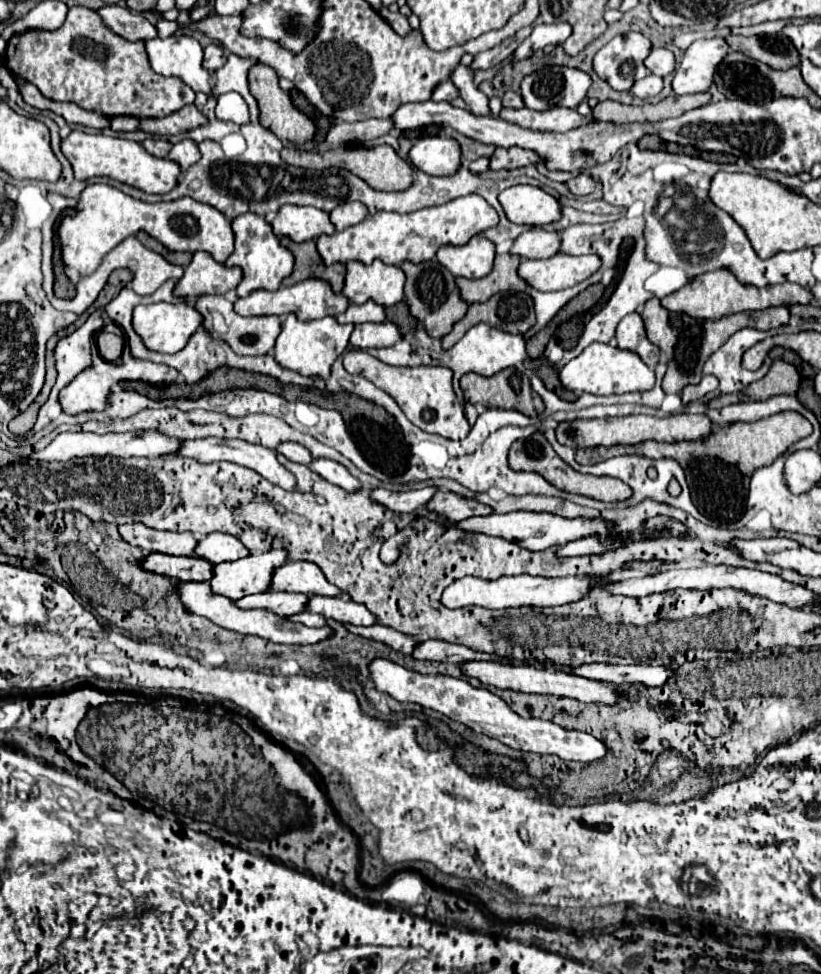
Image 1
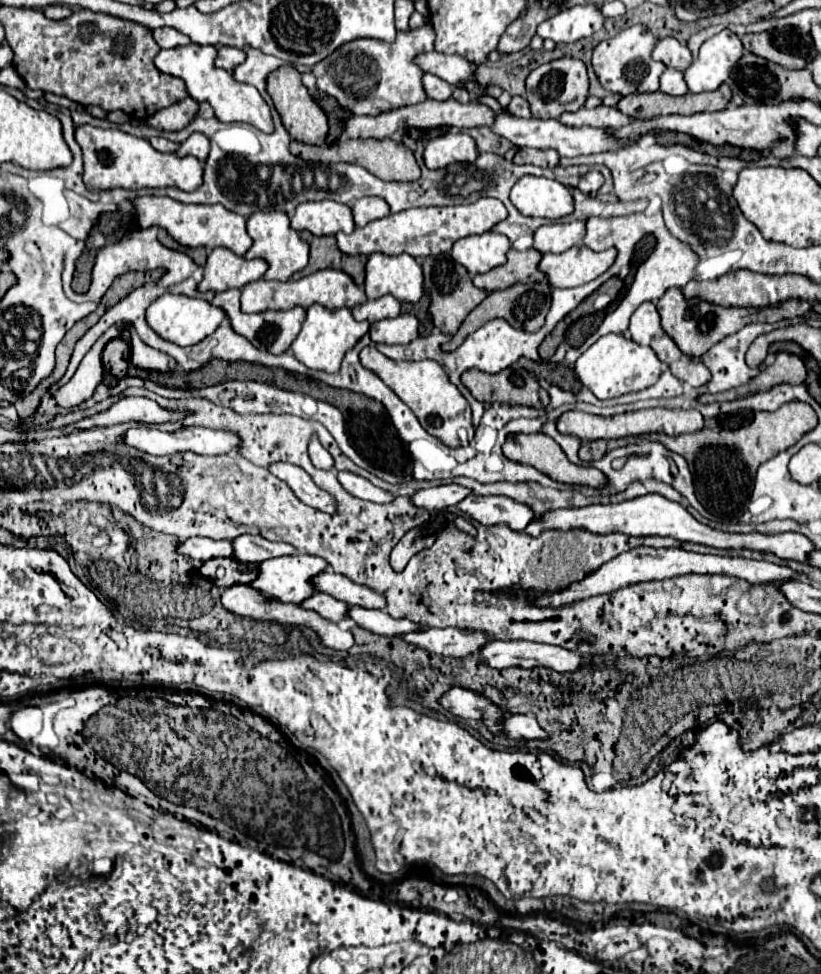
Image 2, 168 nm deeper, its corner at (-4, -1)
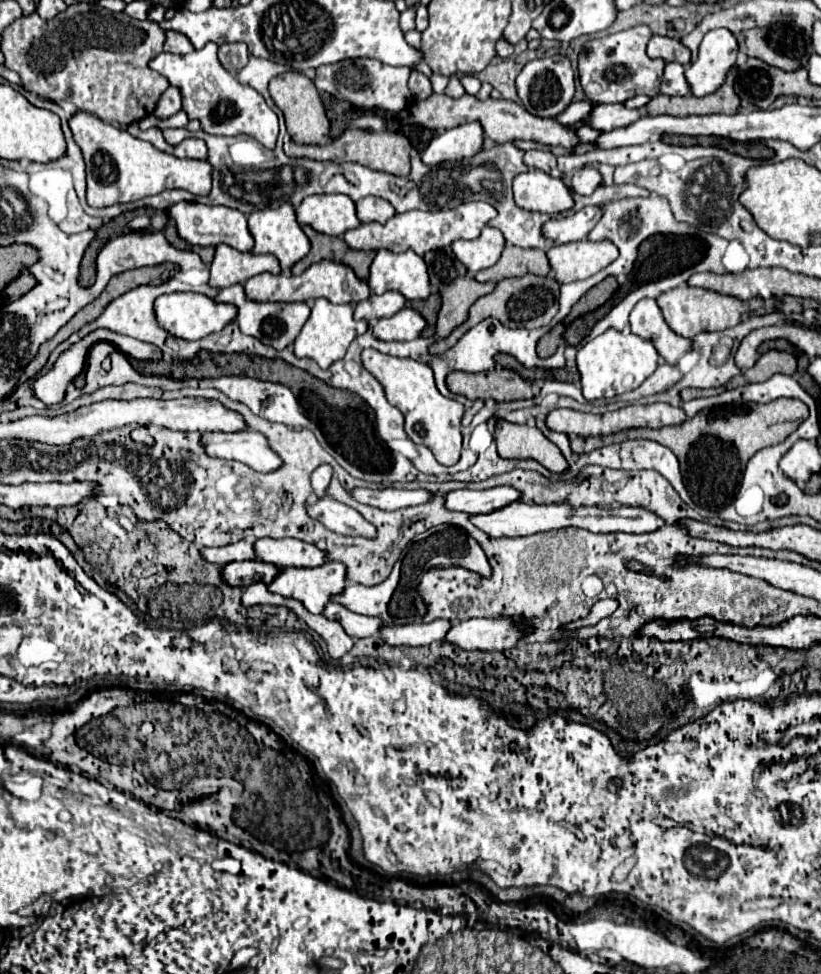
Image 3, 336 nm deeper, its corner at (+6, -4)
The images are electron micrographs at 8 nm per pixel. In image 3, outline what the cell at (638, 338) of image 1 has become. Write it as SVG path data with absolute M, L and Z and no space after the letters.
M641 299L633 307L629 315L629 325L631 325L631 333L649 339L655 345L657 353L663 357L667 365L677 365L679 359L691 347L689 339L677 337L669 329L669 325L665 325L655 299Z

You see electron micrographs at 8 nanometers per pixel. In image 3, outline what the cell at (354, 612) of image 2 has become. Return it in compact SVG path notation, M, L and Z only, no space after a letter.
M431 621L417 625L381 625L379 635L389 645L423 647L431 641L441 641L449 629L449 621Z

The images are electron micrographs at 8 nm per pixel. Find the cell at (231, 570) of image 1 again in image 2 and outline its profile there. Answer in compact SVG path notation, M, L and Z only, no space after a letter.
M307 554L271 558L259 564L259 576L251 586L281 602L301 604L317 592L313 578L325 572L327 566L329 562L323 558Z

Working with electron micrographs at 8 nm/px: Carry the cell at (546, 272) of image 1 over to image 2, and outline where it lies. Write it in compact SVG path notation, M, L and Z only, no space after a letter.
M573 246L559 254L543 254L539 268L547 274L553 288L573 288L601 276L615 262L615 256L615 248L593 252L587 246Z

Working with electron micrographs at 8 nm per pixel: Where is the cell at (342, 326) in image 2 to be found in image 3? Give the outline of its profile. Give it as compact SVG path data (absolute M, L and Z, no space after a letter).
M317 299L311 307L311 315L307 319L307 323L303 325L301 333L297 335L295 343L293 343L293 353L297 357L307 357L313 359L321 369L327 369L331 363L339 361L349 343L359 335L363 335L367 331L367 323L365 321L355 321L353 319L353 307L351 305L333 305L325 299Z

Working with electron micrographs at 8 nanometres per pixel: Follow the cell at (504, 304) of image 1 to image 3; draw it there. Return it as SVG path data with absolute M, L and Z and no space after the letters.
M527 273L525 277L515 277L515 279L505 279L505 281L499 281L497 287L477 299L471 309L469 309L469 319L465 323L461 323L459 327L455 327L455 331L445 337L445 339L437 339L433 345L429 345L429 353L443 353L445 349L453 347L471 327L475 327L479 321L483 319L499 319L503 327L509 327L509 329L517 329L517 327L525 327L525 329L537 329L537 327L543 327L543 325L549 325L549 321L555 317L557 313L557 297L559 297L559 285L557 281L553 281L553 277L537 277L537 275L531 275Z

